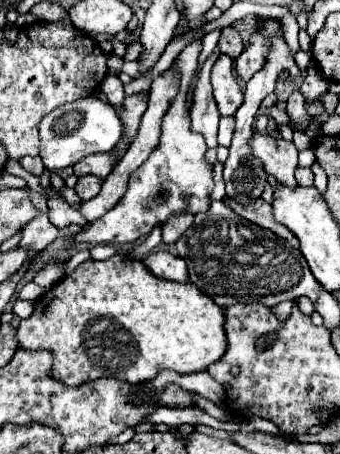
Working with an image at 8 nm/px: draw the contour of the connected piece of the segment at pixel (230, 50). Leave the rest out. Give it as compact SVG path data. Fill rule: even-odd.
M224 27L222 29L222 35L220 35L220 41L218 41L218 49L226 55L230 55L232 59L236 59L236 55L242 53L244 49L244 43L242 43L242 37L238 35L238 31L234 27Z

